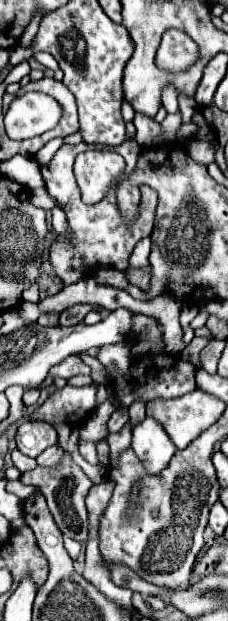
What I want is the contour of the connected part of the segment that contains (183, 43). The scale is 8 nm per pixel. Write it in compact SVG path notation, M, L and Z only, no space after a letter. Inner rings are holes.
M171 29L163 35L161 47L157 51L157 65L167 71L183 71L195 63L199 57L197 45L185 33Z

